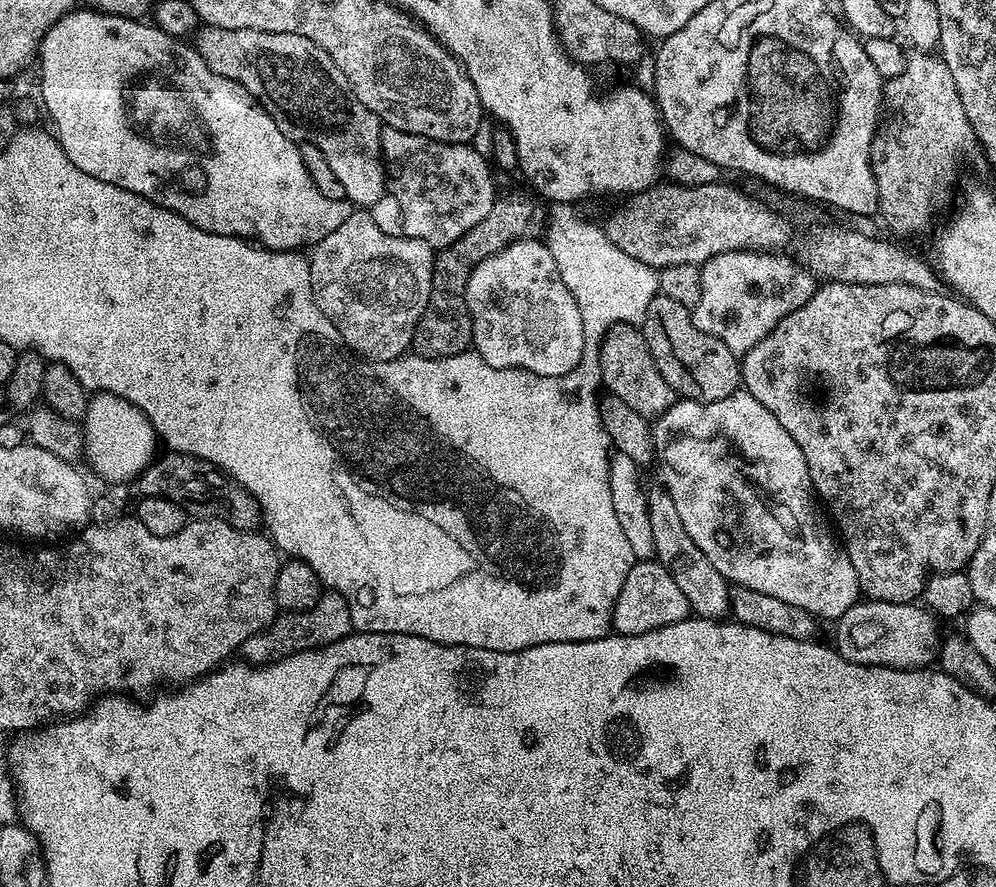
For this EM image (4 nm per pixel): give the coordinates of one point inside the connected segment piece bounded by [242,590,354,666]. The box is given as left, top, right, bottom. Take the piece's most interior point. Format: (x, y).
(328, 621)

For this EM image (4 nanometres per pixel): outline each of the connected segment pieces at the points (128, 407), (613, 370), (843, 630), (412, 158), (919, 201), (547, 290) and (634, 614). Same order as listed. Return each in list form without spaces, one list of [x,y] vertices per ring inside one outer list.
[[[109,392],[95,393],[89,399],[82,421],[82,456],[102,479],[112,484],[135,481],[157,455],[158,437],[144,412]]]
[[[616,324],[607,336],[600,341],[600,380],[603,387],[613,396],[626,402],[631,409],[647,418],[659,418],[662,413],[676,403],[678,397],[675,390],[662,378],[654,358],[650,354],[650,346],[646,346],[646,338],[639,327],[631,324]]]
[[[865,599],[856,603],[835,621],[836,641],[834,647],[842,658],[855,664],[882,666],[883,668],[927,668],[937,659],[942,632],[936,629],[937,617],[919,603],[891,604],[881,600]]]
[[[385,125],[380,131],[380,149],[383,150],[385,165],[390,171],[390,196],[393,196],[400,208],[403,235],[418,238],[439,250],[452,245],[466,234],[466,231],[482,222],[490,212],[498,190],[494,188],[489,159],[473,145],[438,143],[437,140],[412,135]]]
[[[913,51],[908,57],[904,72],[898,78],[884,81],[884,102],[876,136],[872,139],[870,162],[878,186],[879,215],[892,228],[924,228],[936,212],[940,191],[948,184],[956,163],[963,152],[977,147],[978,141],[970,126],[970,118],[958,98],[958,86],[939,55],[927,51]]]
[[[525,238],[508,244],[502,251],[499,251],[498,254],[491,255],[490,258],[486,258],[480,262],[471,272],[471,276],[467,280],[466,294],[467,308],[470,310],[471,314],[472,346],[475,353],[482,358],[484,364],[493,366],[494,369],[520,368],[534,373],[535,376],[565,376],[566,373],[570,373],[576,369],[577,366],[580,365],[581,359],[584,357],[584,326],[586,318],[583,309],[574,301],[574,296],[570,292],[569,287],[563,282],[561,272],[557,268],[557,263],[554,262],[553,255],[550,254],[548,246],[543,241],[538,242],[532,239],[533,238]]]
[[[655,560],[637,561],[633,563],[630,574],[626,576],[626,582],[615,600],[610,628],[613,633],[621,636],[641,636],[650,630],[658,630],[685,620],[690,613],[686,594],[675,585],[674,578],[664,567]]]

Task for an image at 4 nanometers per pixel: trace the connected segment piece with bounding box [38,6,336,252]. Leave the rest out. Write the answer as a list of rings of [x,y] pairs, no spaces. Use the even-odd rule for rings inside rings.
[[[80,6],[48,28],[48,33],[40,44],[38,64],[39,60],[39,103],[46,116],[52,119],[51,127],[66,158],[70,158],[70,162],[74,162],[78,170],[90,174],[90,178],[98,178],[114,188],[130,190],[134,196],[146,198],[150,204],[156,204],[166,212],[178,214],[191,227],[201,228],[210,234],[238,236],[241,240],[255,242],[261,248],[269,248],[275,252],[307,249],[326,238],[326,234],[336,228],[336,202],[330,198],[322,198],[318,186],[314,186],[314,182],[308,178],[297,141],[291,140],[289,136],[282,134],[282,130],[278,130],[278,122],[274,122],[274,118],[266,114],[264,107],[252,97],[246,86],[230,78],[222,78],[222,74],[214,74],[214,70],[206,66],[195,47],[181,37],[166,34],[152,22],[127,20],[121,16],[94,12],[87,6]]]

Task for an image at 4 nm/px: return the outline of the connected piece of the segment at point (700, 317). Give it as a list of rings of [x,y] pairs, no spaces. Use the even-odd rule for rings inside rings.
[[[738,251],[718,254],[699,266],[702,298],[691,309],[698,330],[718,338],[737,354],[749,352],[786,314],[798,310],[818,287],[808,268],[795,264],[779,251]]]

